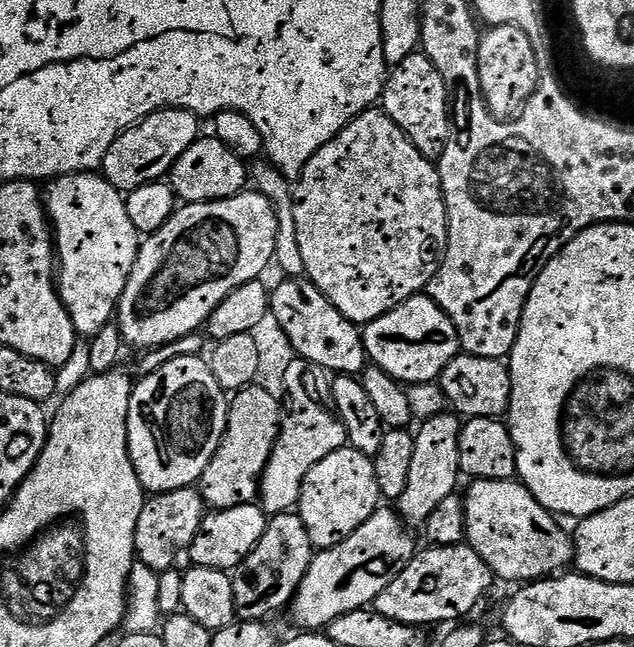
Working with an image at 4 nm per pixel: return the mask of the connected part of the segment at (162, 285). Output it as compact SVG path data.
M245 190L237 196L231 196L225 200L207 200L205 204L189 204L177 207L172 217L168 219L158 231L151 233L141 243L140 253L134 262L134 270L130 274L130 278L126 282L126 290L120 299L118 309L118 325L123 336L123 343L130 346L133 344L136 348L160 348L163 344L172 344L175 340L184 340L191 332L196 332L205 327L210 317L214 314L214 310L218 310L218 306L224 299L234 290L238 290L238 286L249 284L251 280L261 279L268 268L268 263L273 263L276 254L276 239L278 238L278 226L280 218L278 209L267 196L258 194L254 190Z

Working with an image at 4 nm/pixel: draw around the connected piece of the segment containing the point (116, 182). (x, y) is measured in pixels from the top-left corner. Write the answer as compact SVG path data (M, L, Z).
M164 108L139 120L132 128L126 129L106 150L102 165L102 175L122 194L138 190L147 184L163 181L171 173L172 167L190 150L195 140L201 139L201 117L185 108Z

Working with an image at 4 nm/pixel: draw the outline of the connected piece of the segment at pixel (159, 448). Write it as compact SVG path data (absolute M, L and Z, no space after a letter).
M176 356L173 360L166 361L161 368L154 369L149 376L144 376L141 380L137 379L135 381L132 397L130 398L130 410L128 411L128 453L142 486L149 493L173 492L179 488L190 488L199 481L201 474L206 470L206 466L210 466L210 462L224 437L224 431L228 425L229 403L229 397L222 390L222 386L218 386L218 382L214 378L211 363L207 359L199 360L196 356Z

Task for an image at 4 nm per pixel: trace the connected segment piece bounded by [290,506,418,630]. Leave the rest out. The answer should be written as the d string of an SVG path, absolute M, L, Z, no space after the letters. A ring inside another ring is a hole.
M387 507L377 508L365 524L358 526L350 538L338 542L338 546L313 555L310 570L306 570L306 578L302 578L290 605L292 620L300 627L297 629L324 630L334 618L342 618L342 614L375 605L378 594L406 570L418 545L412 537L413 529L405 523L400 512L391 512Z

